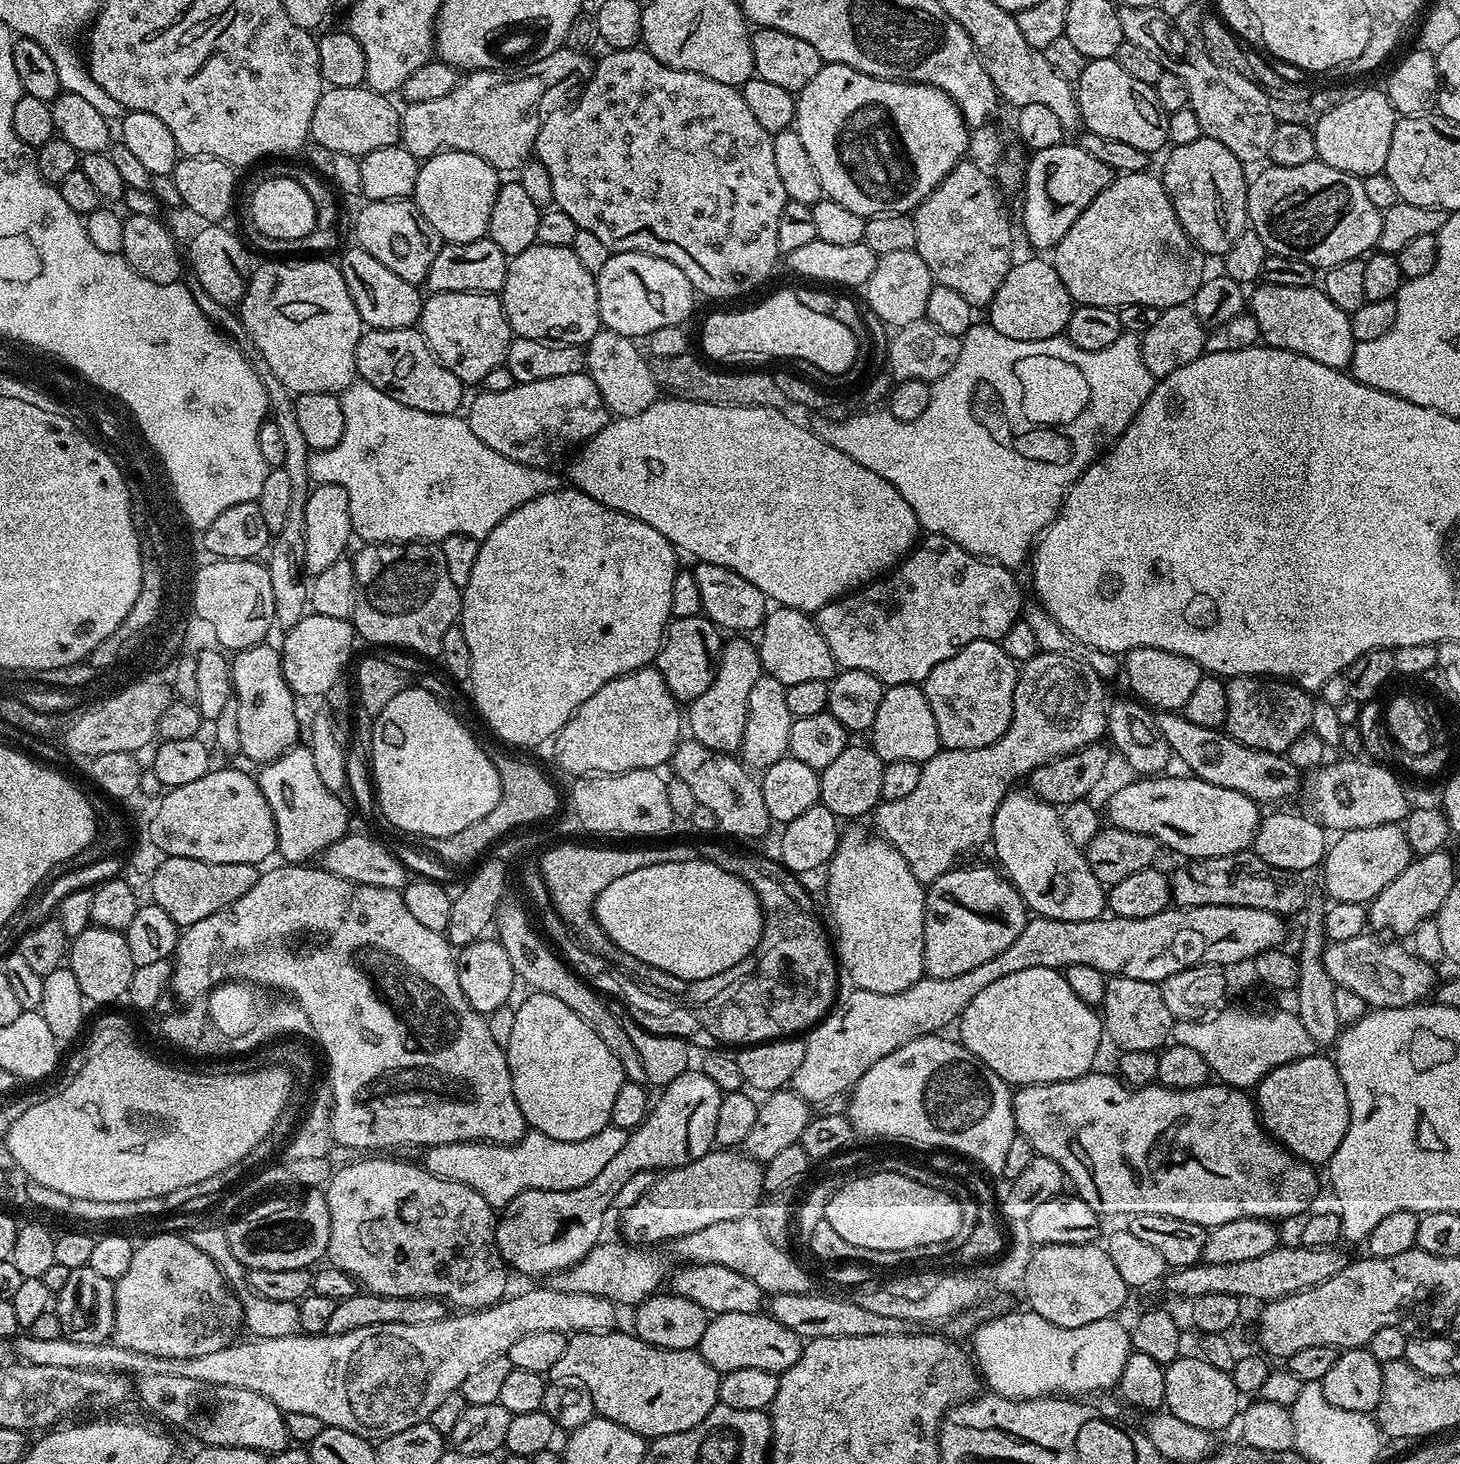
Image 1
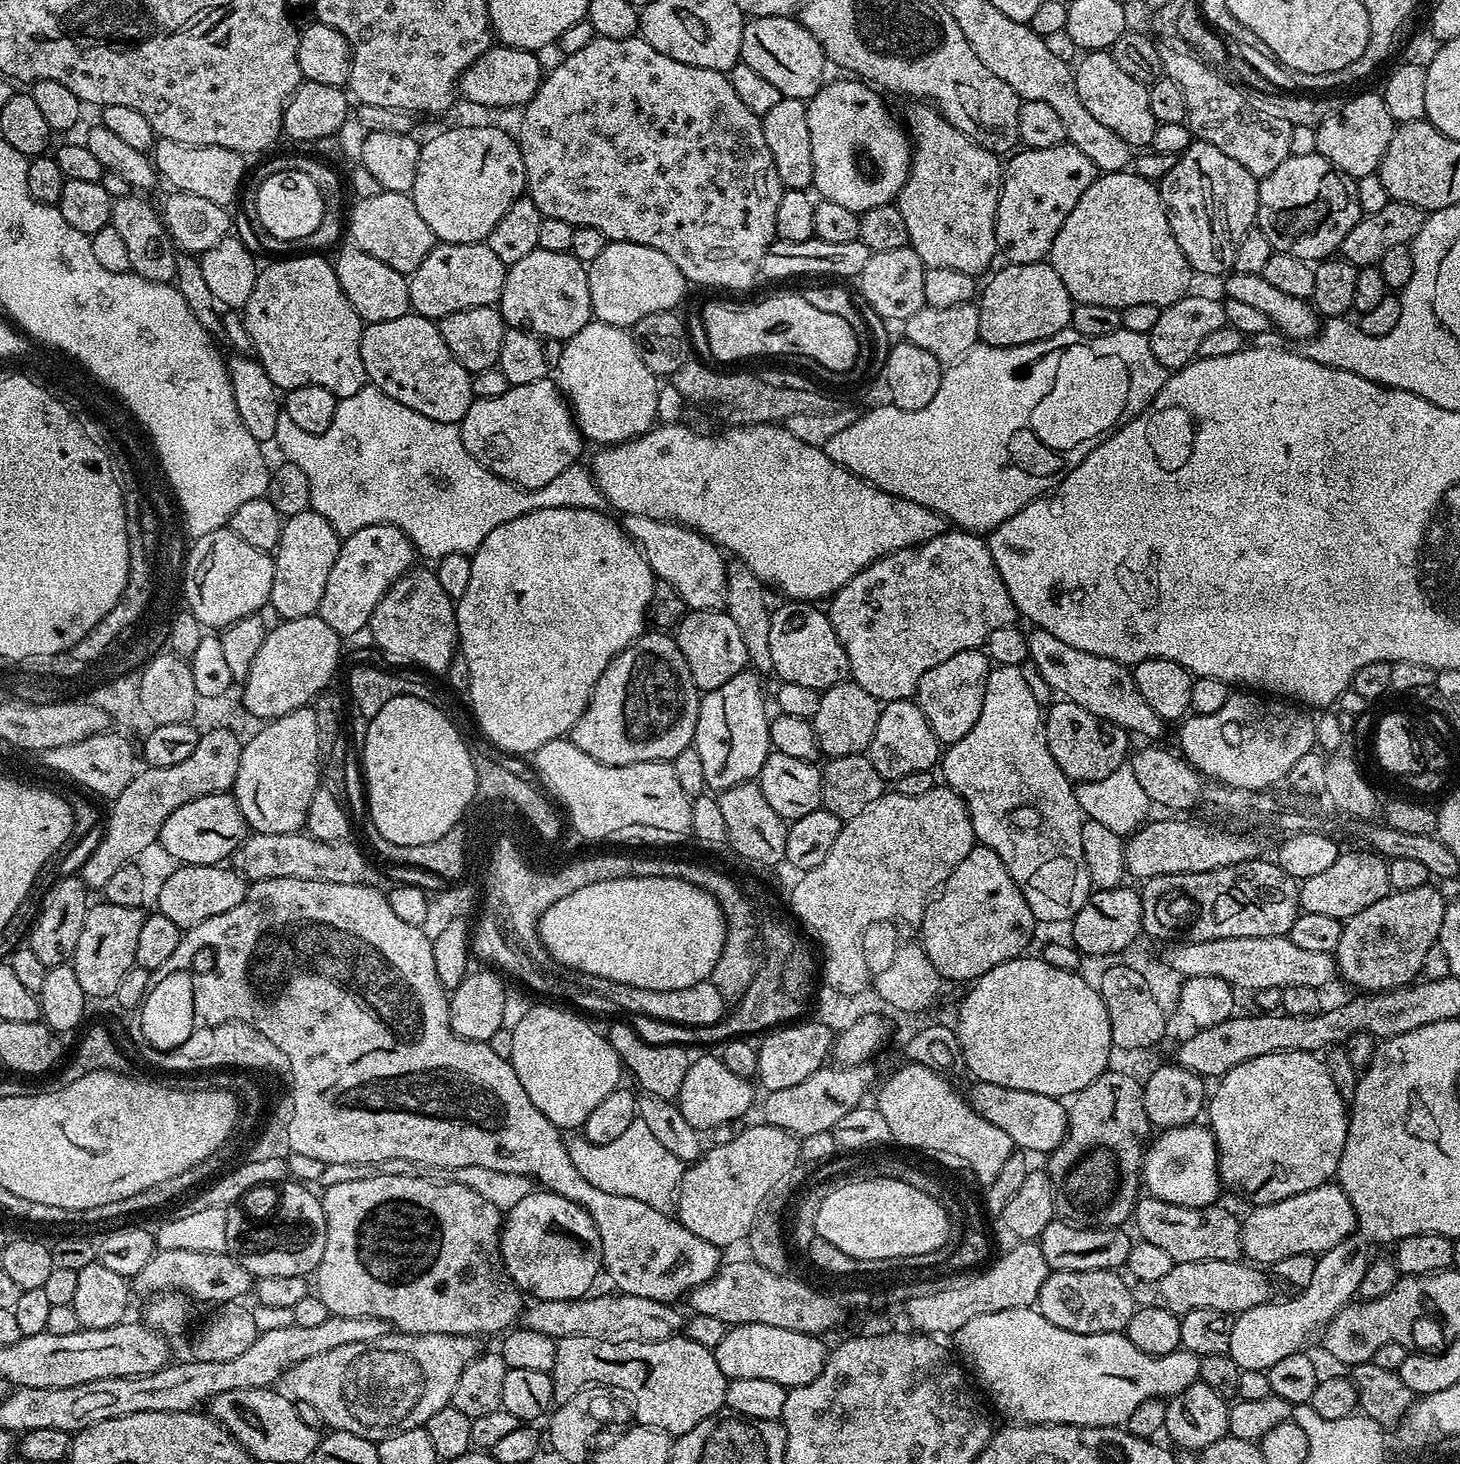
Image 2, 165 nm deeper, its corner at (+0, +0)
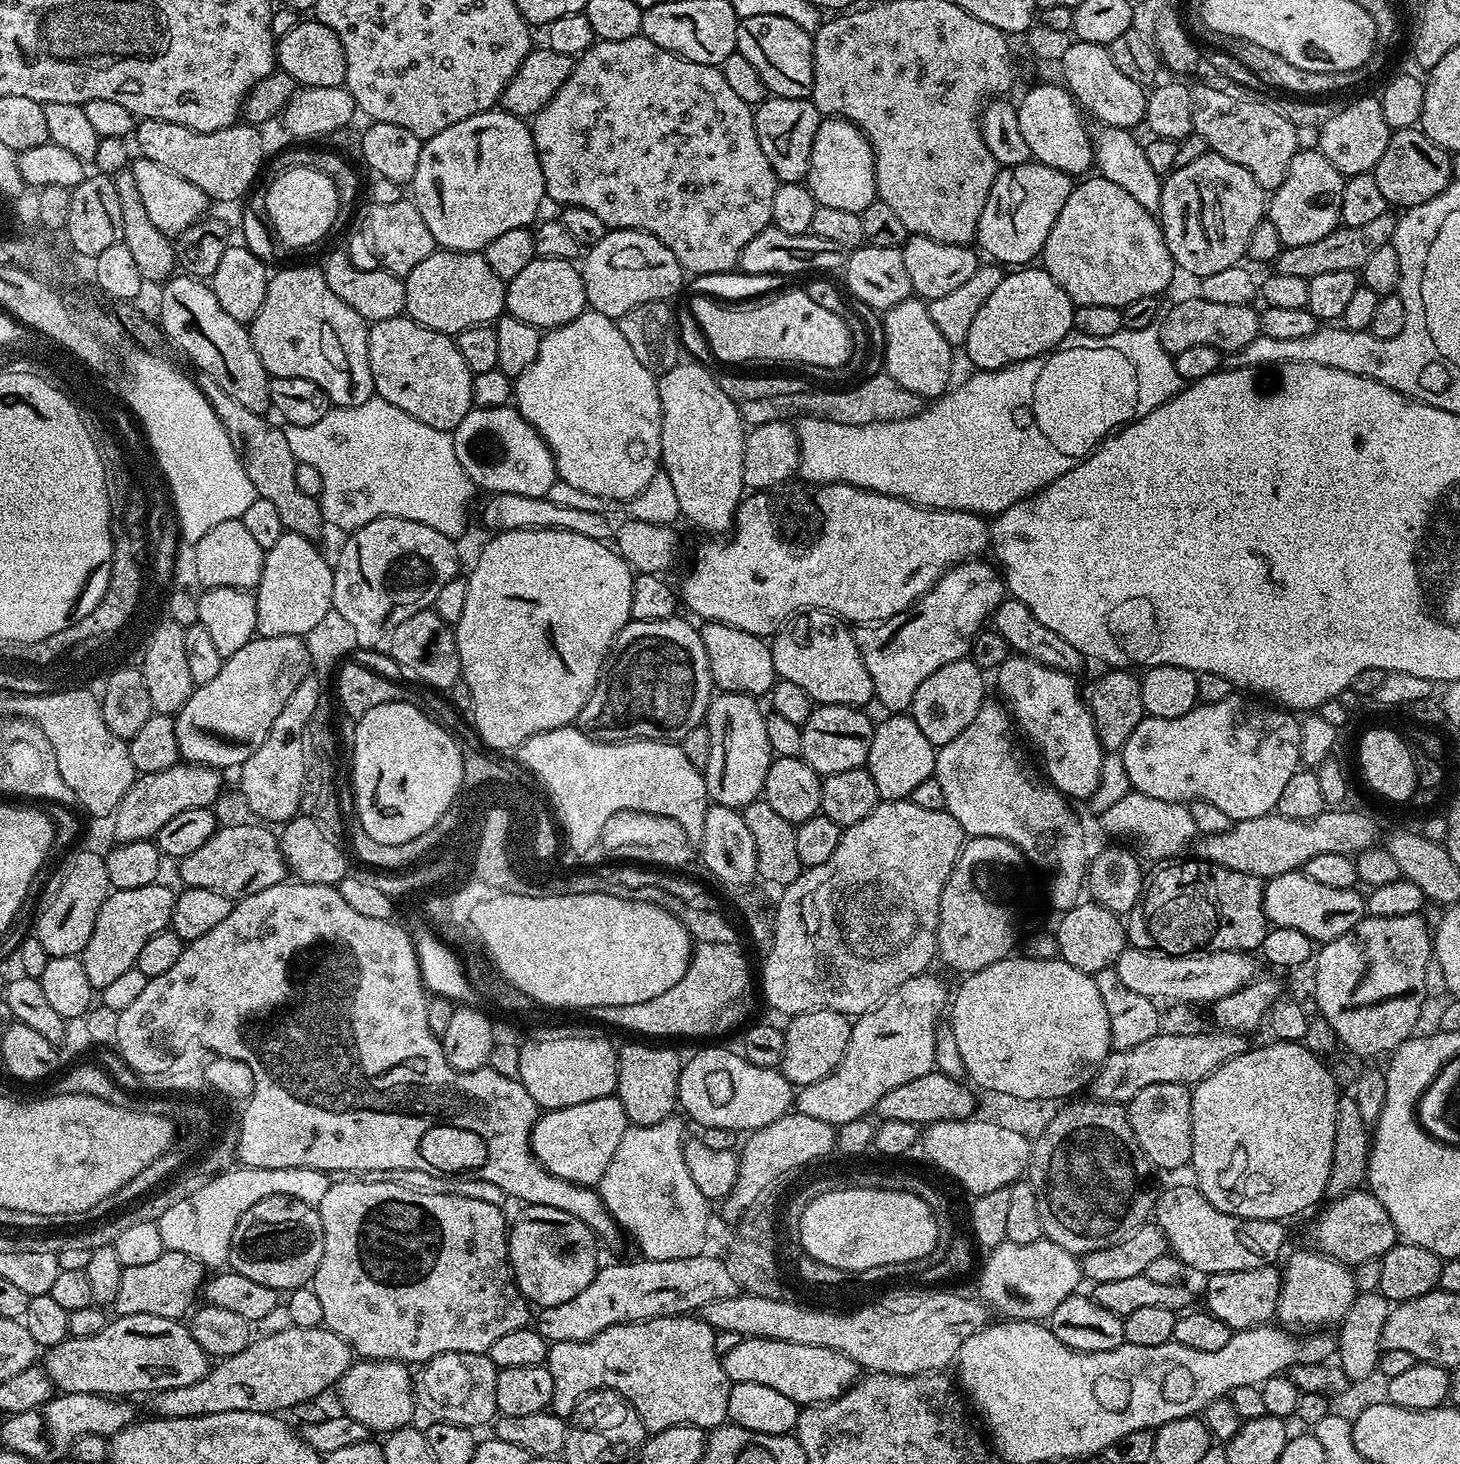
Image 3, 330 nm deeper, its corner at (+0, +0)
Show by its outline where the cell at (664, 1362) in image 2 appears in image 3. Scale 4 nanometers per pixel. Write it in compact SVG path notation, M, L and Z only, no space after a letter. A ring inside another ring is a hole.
M685 1314L643 1320L637 1324L615 1324L602 1330L602 1334L598 1334L593 1340L552 1344L546 1361L550 1378L554 1378L551 1411L557 1416L571 1417L581 1396L600 1388L613 1388L640 1415L640 1420L649 1433L679 1424L692 1424L705 1430L719 1428L728 1420L730 1381L723 1359L714 1350L716 1334L716 1329L701 1320L699 1315Z

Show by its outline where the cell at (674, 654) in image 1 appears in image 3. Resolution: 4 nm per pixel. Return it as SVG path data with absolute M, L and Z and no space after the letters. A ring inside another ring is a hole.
M713 620L701 623L699 629L702 646L706 646L706 658L710 662L712 683L720 692L741 692L757 698L767 697L771 693L778 677L772 650L765 637Z

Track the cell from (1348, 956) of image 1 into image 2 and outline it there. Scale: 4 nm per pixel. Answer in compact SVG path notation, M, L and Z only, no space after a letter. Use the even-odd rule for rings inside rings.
M1287 936L1274 938L1226 938L1225 940L1201 940L1184 942L1172 952L1170 963L1184 978L1205 976L1224 979L1236 990L1241 988L1276 988L1310 986L1327 989L1326 986L1338 976L1333 953L1318 954L1318 950L1302 950L1294 946Z

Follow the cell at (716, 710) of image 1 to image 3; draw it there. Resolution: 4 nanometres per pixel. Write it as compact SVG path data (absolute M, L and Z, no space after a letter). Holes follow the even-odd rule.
M720 692L708 705L706 726L710 730L710 762L703 768L709 801L737 810L761 799L766 774L774 753L766 738L765 713L760 712L757 697L741 692Z

